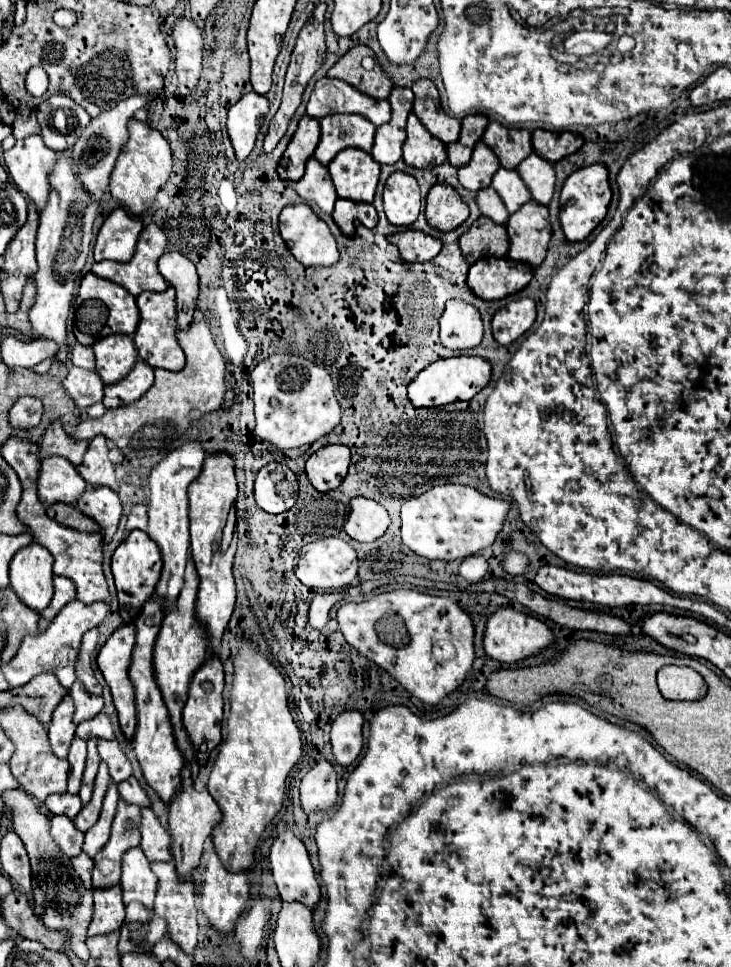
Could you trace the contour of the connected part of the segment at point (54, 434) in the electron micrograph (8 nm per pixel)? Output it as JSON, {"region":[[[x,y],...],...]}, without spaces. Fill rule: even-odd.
{"region":[[[53,421],[39,443],[39,459],[51,457],[51,455],[61,455],[61,457],[69,459],[73,465],[79,465],[83,461],[87,445],[89,445],[87,441],[77,443],[75,439],[71,439],[63,431],[61,421]]]}

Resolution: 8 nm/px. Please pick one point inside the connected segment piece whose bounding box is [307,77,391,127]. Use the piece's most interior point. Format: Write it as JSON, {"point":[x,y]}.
{"point":[330,96]}

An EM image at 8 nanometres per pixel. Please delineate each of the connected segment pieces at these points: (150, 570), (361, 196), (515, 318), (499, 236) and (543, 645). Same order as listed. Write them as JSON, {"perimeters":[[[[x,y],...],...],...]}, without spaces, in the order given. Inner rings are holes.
{"perimeters":[[[[139,529],[131,531],[115,549],[111,559],[111,569],[115,577],[117,595],[119,595],[119,613],[125,623],[131,623],[135,621],[135,615],[139,613],[143,603],[153,595],[161,575],[161,555],[159,555],[157,543],[145,531],[139,531]]],[[[355,147],[335,155],[329,173],[341,199],[371,203],[379,181],[381,165],[371,159],[367,151],[355,151]]],[[[525,297],[501,307],[493,317],[493,337],[501,345],[513,343],[535,323],[535,301]]],[[[479,217],[467,233],[459,239],[461,251],[465,259],[473,265],[477,259],[483,259],[487,255],[505,257],[507,255],[507,227],[495,223],[493,219]]],[[[503,607],[495,615],[489,617],[485,627],[485,653],[501,663],[517,663],[521,659],[533,657],[547,649],[555,641],[553,631],[533,615],[525,615],[515,611],[513,607]]]]}

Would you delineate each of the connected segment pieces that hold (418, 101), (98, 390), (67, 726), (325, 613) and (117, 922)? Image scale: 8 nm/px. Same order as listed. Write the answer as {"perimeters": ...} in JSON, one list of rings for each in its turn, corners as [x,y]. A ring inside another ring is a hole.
{"perimeters":[[[[419,79],[413,83],[413,93],[415,93],[415,103],[413,103],[413,113],[419,117],[419,121],[425,125],[425,129],[441,139],[443,143],[453,143],[459,139],[461,131],[461,121],[455,117],[449,117],[441,103],[439,103],[439,93],[437,87],[431,79]]],[[[75,365],[69,367],[69,373],[63,381],[65,391],[73,397],[77,407],[89,407],[95,405],[103,399],[103,379],[97,375],[97,371],[87,371],[87,369],[79,369]]],[[[67,695],[59,705],[57,709],[53,711],[53,721],[49,723],[49,741],[51,741],[51,749],[57,757],[65,759],[67,757],[67,751],[69,751],[69,745],[71,745],[71,739],[75,737],[75,723],[71,721],[73,717],[73,699]]],[[[341,591],[339,593],[319,593],[313,603],[311,603],[311,609],[309,609],[309,623],[311,627],[315,629],[323,629],[325,623],[329,621],[329,609],[341,601]]],[[[111,887],[111,891],[93,891],[93,901],[95,911],[89,925],[89,937],[117,931],[125,919],[125,905],[119,887]]]]}

